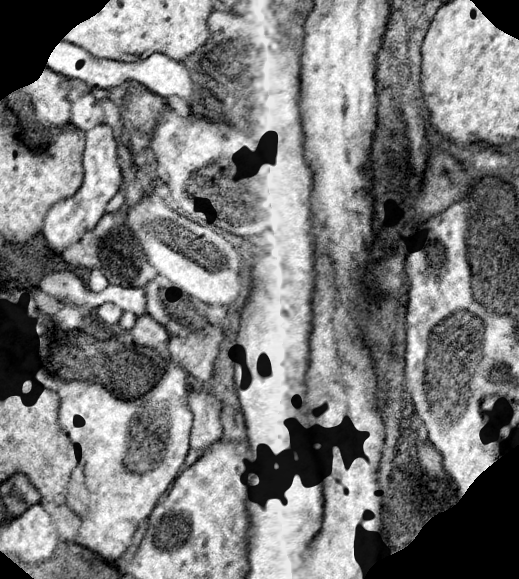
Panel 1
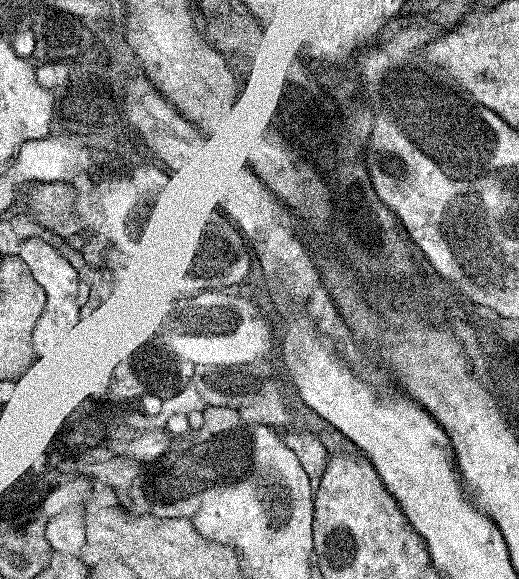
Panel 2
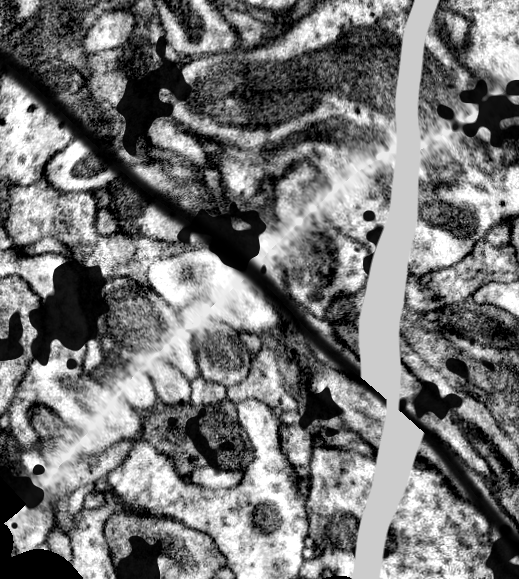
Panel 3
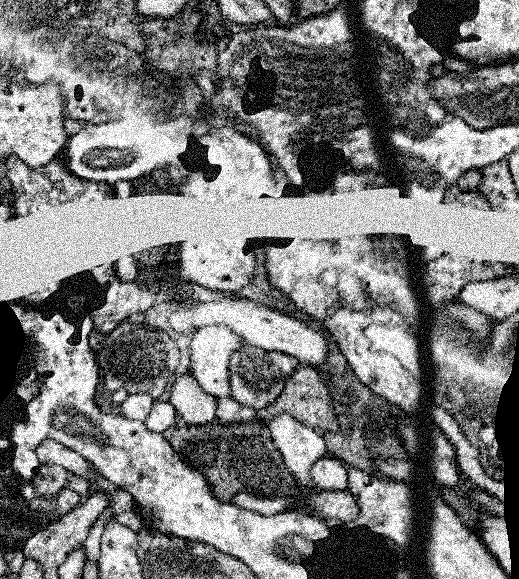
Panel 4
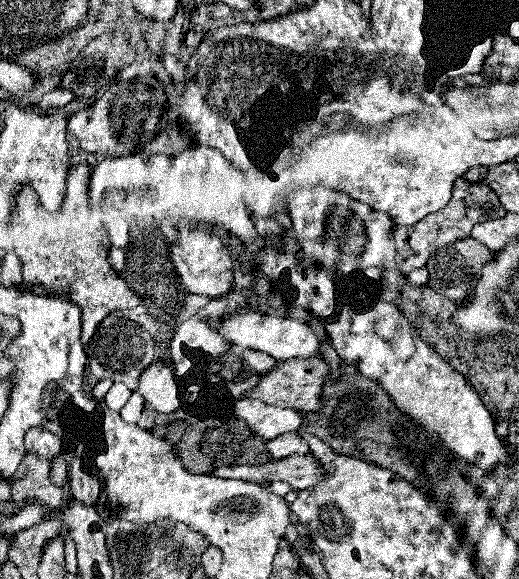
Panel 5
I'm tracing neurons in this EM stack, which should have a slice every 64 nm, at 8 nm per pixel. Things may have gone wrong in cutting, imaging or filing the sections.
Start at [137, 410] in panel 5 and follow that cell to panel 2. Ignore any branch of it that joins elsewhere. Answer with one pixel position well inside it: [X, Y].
[177, 425]

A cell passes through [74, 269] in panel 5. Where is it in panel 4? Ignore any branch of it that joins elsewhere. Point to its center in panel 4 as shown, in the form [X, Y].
[49, 199]

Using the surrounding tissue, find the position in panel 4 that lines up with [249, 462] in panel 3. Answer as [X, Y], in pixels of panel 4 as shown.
[283, 488]

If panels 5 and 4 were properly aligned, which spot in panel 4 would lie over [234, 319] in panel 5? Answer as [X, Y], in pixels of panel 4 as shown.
[259, 317]

